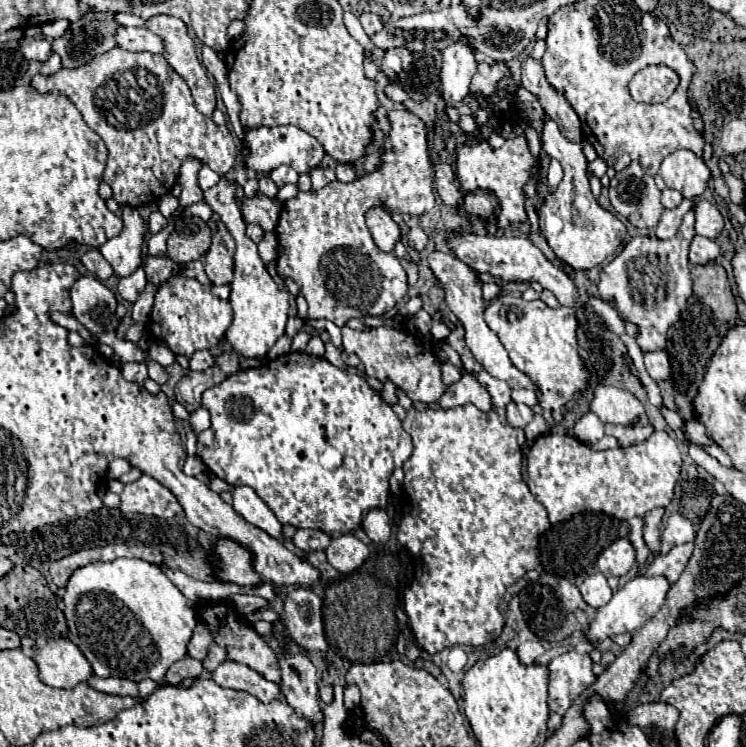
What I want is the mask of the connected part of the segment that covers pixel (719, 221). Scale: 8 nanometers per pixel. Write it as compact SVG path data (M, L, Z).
M699 199L693 207L695 211L695 231L707 239L715 239L723 231L723 215L719 213L717 205Z

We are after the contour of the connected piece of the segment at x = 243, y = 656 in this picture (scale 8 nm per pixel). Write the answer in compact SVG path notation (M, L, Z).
M219 603L219 605L213 605L213 607L201 607L199 609L199 615L211 627L211 633L213 633L215 643L227 649L227 657L231 661L249 665L253 671L257 671L259 675L263 675L267 681L273 681L273 683L279 683L281 681L281 673L279 673L279 665L277 665L277 655L255 633L255 629L251 625L247 625L247 623L243 623L239 619L239 615L235 613L235 609L231 609L225 603Z

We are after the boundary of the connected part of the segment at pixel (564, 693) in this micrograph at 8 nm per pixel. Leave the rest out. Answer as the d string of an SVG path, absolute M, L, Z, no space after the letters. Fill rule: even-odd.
M577 651L559 655L549 663L549 709L553 713L565 715L573 701L597 681L591 669L591 657Z

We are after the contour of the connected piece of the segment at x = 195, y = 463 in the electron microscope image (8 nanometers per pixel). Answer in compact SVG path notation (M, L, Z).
M187 457L185 465L183 465L183 471L189 473L189 475L197 475L199 477L199 475L203 475L205 465L203 465L203 461L199 457Z

